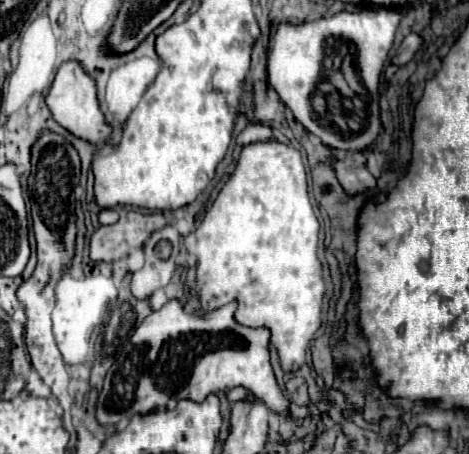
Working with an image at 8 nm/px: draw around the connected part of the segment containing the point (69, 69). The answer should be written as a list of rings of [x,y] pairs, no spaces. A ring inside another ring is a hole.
[[[67,61],[59,67],[57,75],[55,75],[55,81],[47,93],[47,105],[53,113],[53,119],[69,129],[69,123],[71,123],[71,133],[81,137],[81,139],[87,139],[95,145],[105,145],[109,133],[111,133],[111,127],[105,125],[103,121],[103,113],[99,109],[99,103],[97,103],[97,93],[95,93],[95,81],[81,69],[81,65],[77,61]]]

